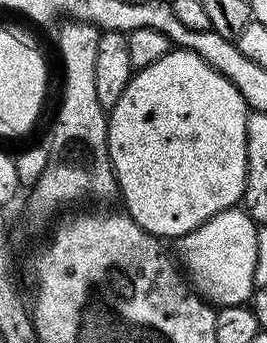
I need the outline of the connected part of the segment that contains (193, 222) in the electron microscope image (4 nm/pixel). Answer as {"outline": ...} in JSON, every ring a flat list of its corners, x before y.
{"outline":[[173,49,166,57,154,61,154,65,141,67,128,80,122,97,110,108,108,115,108,152,112,158,112,168,116,174,116,186,119,198,124,198,123,206,126,213,139,225,143,231,163,237,165,240,179,240,181,235,190,233,198,225,205,223,210,217,214,217,220,211,235,208,241,202,244,194,244,185,248,181,248,146,246,145,246,121,250,114,250,108,244,98,238,93,234,84,219,75,198,53]]}

